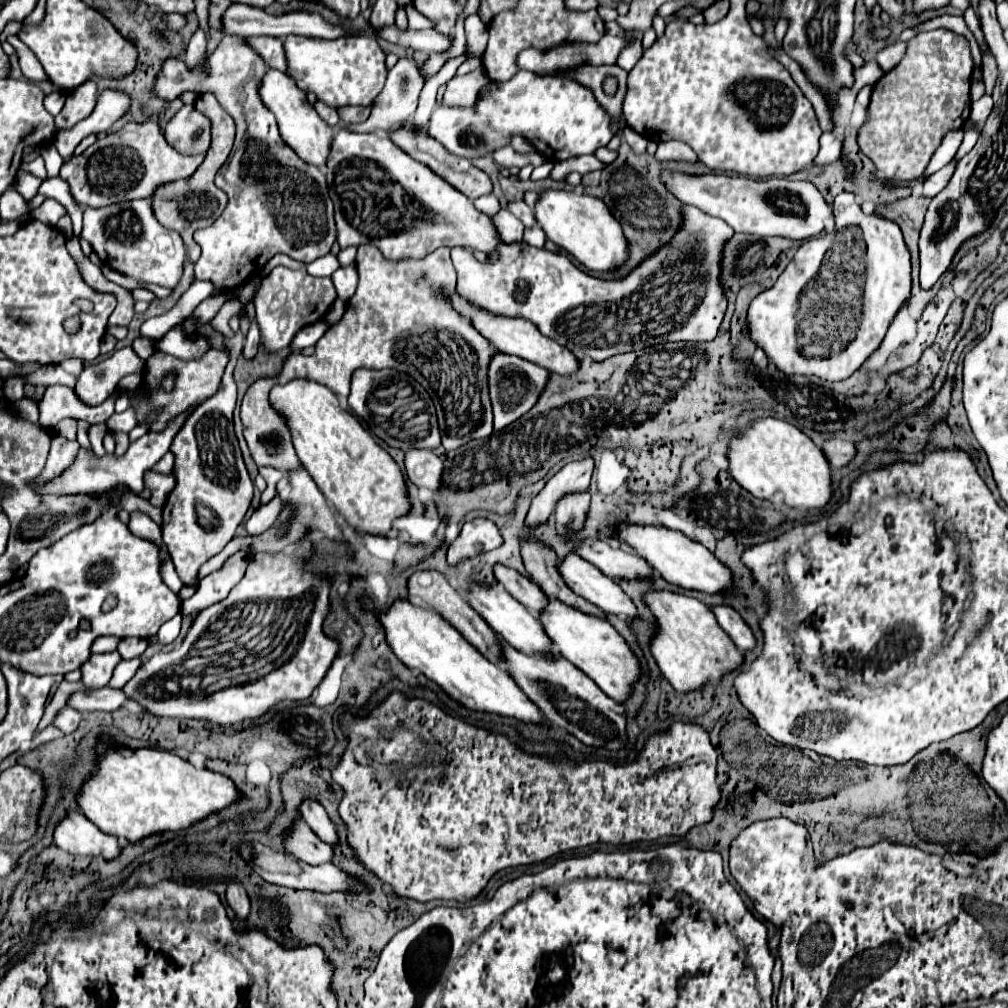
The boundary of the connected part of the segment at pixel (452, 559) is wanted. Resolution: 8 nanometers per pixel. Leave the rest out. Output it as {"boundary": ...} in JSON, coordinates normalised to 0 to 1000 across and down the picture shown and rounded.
{"boundary":[[[471,514],[467,518],[459,520],[455,532],[449,538],[445,538],[441,552],[447,562],[453,562],[459,556],[471,554],[477,548],[485,548],[485,546],[497,542],[497,538],[499,538],[499,534],[487,516]]]}

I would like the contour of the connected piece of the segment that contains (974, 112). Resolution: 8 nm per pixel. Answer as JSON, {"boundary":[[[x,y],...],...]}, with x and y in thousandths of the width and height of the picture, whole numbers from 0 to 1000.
{"boundary":[[[977,93],[973,99],[969,99],[969,101],[963,103],[963,117],[967,121],[975,123],[979,119],[979,115],[983,113],[983,107],[985,107],[985,97]]]}

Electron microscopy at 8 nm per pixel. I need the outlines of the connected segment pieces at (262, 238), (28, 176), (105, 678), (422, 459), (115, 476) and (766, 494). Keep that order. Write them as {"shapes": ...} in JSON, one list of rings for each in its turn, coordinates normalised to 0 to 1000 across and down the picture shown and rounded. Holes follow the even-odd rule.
{"shapes":[[[[223,36],[213,52],[195,67],[188,67],[180,58],[166,58],[150,89],[150,95],[164,101],[174,99],[184,89],[195,93],[209,91],[235,125],[231,149],[213,175],[213,183],[227,194],[227,202],[209,224],[193,230],[193,240],[199,244],[193,276],[209,278],[215,284],[215,292],[243,282],[243,278],[255,272],[275,250],[307,262],[326,252],[334,238],[330,200],[322,173],[316,167],[301,163],[301,159],[281,143],[273,115],[257,95],[257,83],[263,71],[265,65],[241,44],[241,38]],[[257,151],[263,151],[265,157],[257,157]]],[[[19,169],[19,173],[17,173],[17,179],[15,179],[15,187],[17,187],[17,190],[25,196],[25,198],[31,198],[35,192],[37,192],[37,187],[41,185],[41,177],[37,177],[37,175],[33,175],[31,171],[27,171],[27,169]]],[[[106,647],[106,649],[92,649],[90,655],[86,655],[86,659],[80,661],[80,669],[82,669],[82,681],[84,685],[94,685],[94,683],[102,683],[108,679],[112,663],[120,657],[122,653],[118,651],[118,647]]],[[[404,446],[402,448],[402,468],[406,478],[414,482],[424,482],[430,488],[439,484],[439,456],[428,446]]],[[[186,405],[184,409],[170,415],[170,419],[166,419],[166,423],[160,429],[146,429],[138,437],[130,438],[128,446],[120,454],[112,454],[108,450],[102,454],[96,454],[94,450],[86,450],[80,444],[78,456],[74,456],[74,460],[66,468],[63,468],[63,476],[55,476],[55,480],[47,480],[47,484],[41,484],[37,488],[39,490],[92,490],[92,488],[106,486],[112,480],[126,480],[128,484],[132,484],[132,488],[140,490],[142,488],[142,468],[152,464],[162,454],[162,450],[168,448],[168,442],[170,442],[174,431],[178,429],[178,425],[182,425],[182,421],[189,409],[191,409],[191,405]]],[[[771,415],[751,417],[739,431],[729,433],[723,440],[723,458],[725,472],[755,496],[765,496],[767,490],[775,488],[781,502],[809,506],[820,502],[826,492],[824,462],[816,444],[791,423]]]]}

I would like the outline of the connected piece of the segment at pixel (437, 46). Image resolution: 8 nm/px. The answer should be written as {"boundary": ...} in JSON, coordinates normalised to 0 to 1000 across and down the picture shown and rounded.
{"boundary":[[[394,26],[382,28],[374,32],[376,38],[404,50],[404,48],[416,48],[416,54],[426,54],[426,52],[439,52],[443,50],[443,46],[447,46],[447,40],[439,40],[436,36],[436,32],[428,32],[428,30],[394,30]]]}

